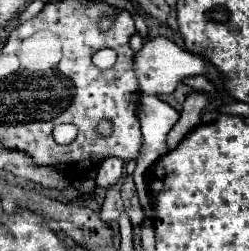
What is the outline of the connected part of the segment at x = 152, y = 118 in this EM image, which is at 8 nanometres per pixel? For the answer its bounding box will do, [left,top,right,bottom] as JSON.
[135,97,179,219]

